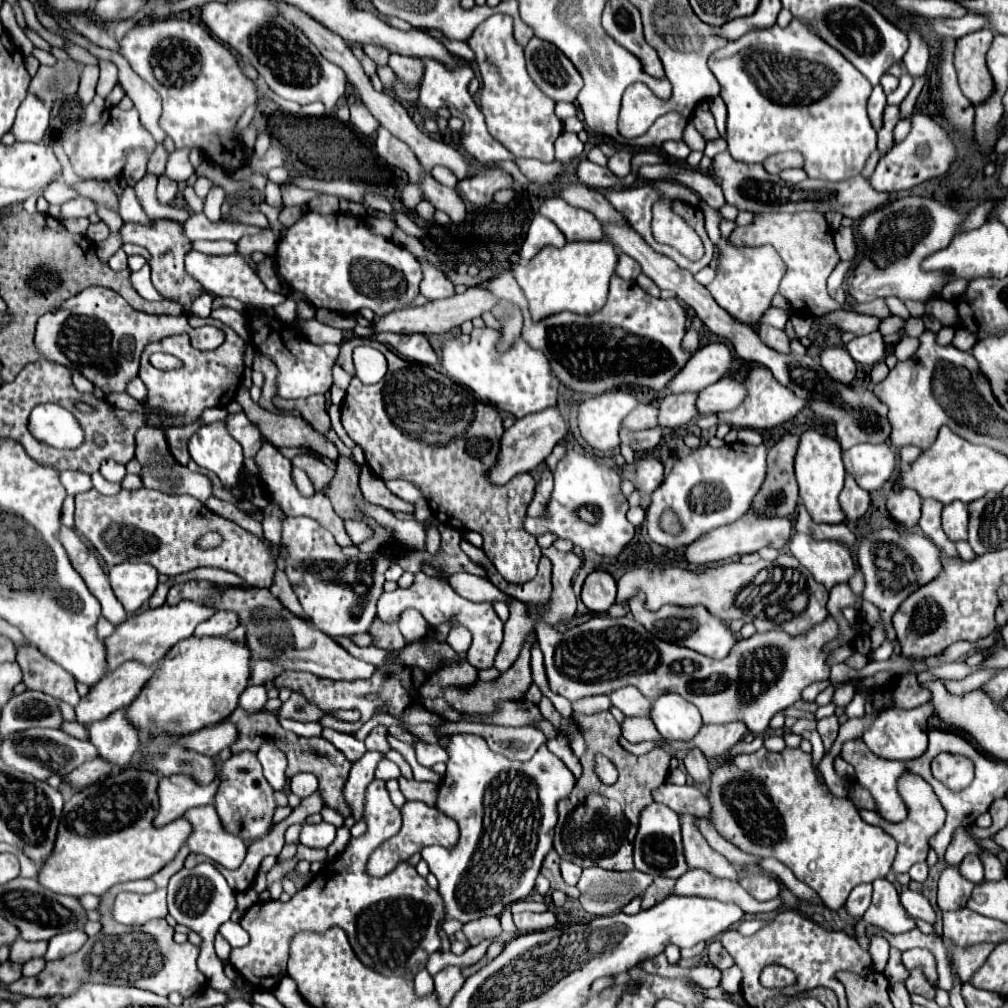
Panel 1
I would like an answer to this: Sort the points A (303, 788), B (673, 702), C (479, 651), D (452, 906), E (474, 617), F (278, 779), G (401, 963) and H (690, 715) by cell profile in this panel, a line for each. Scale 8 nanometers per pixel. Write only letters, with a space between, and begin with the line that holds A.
A
B H
C E
D
F
G

